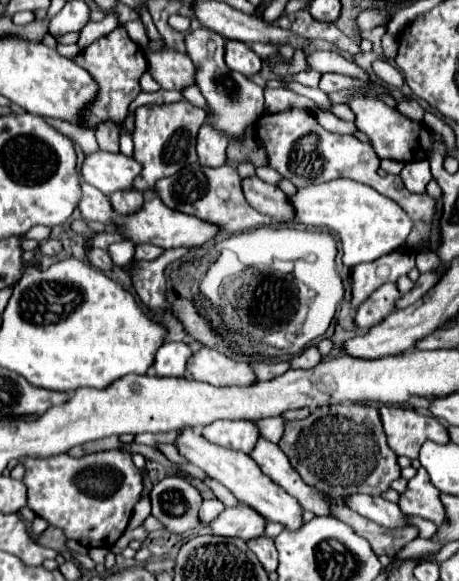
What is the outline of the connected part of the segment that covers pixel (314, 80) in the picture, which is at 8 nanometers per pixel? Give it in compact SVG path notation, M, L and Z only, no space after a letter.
M312 69L292 75L292 79L294 79L294 81L298 81L298 83L302 83L302 85L308 85L308 87L318 87L318 83L320 83L320 77L322 77L322 73L318 73L318 71L312 71Z

